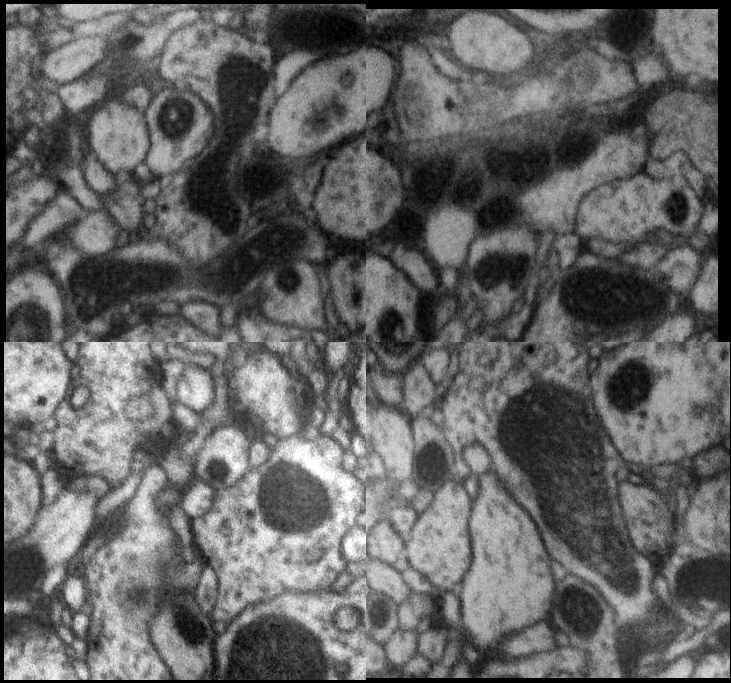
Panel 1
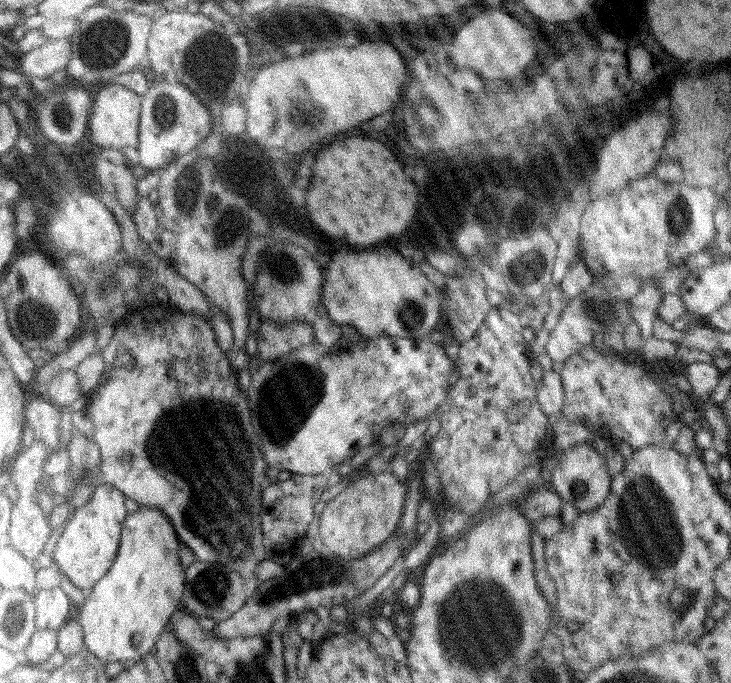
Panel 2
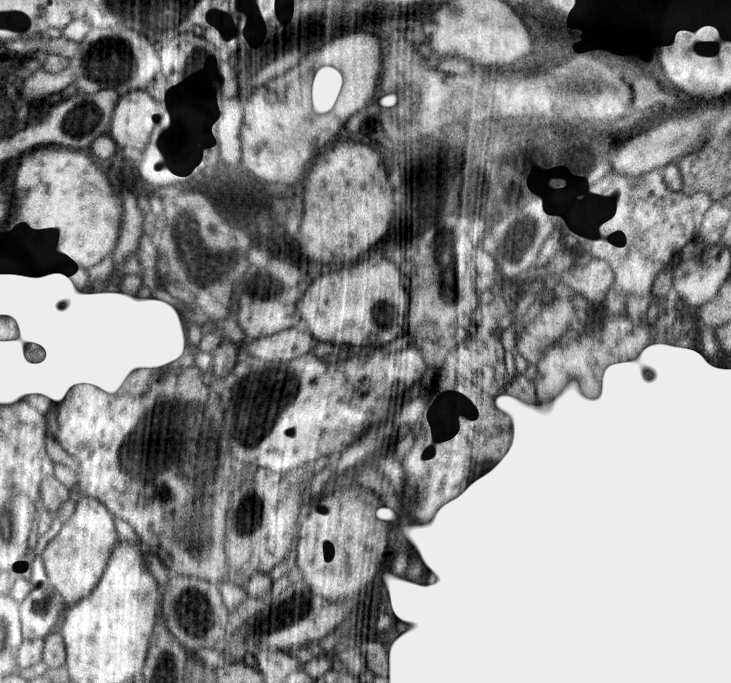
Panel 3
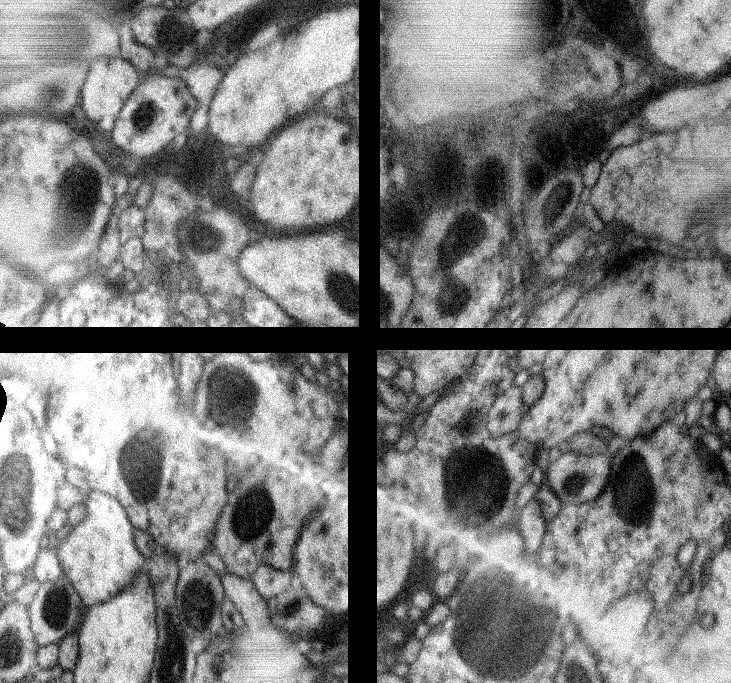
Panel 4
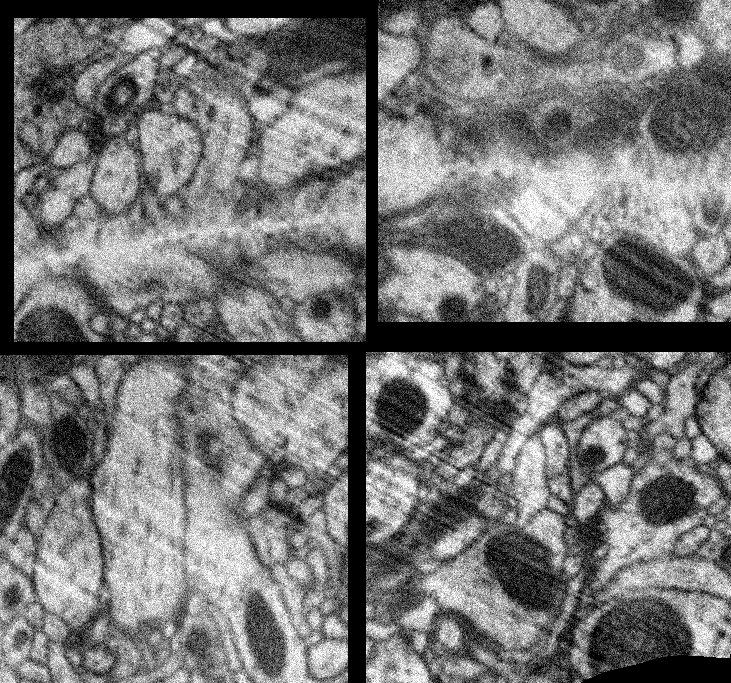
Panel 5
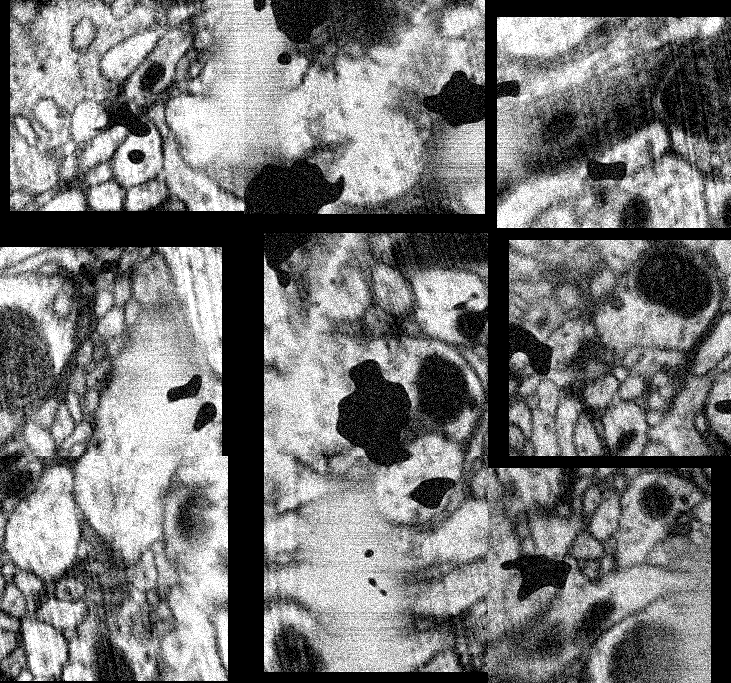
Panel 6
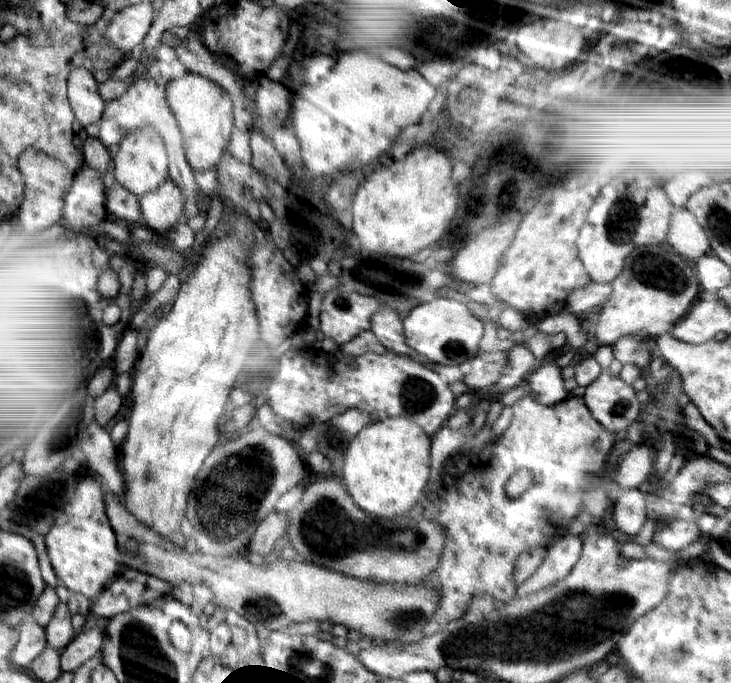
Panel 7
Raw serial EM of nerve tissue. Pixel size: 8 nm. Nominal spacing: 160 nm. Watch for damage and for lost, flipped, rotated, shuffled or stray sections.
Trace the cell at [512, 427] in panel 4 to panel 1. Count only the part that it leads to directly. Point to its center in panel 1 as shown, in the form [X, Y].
[196, 390]

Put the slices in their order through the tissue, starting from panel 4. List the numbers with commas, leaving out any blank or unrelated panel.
4, 3, 2, 1, 5, 6, 7

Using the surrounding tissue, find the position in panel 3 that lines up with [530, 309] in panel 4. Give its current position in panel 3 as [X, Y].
[508, 323]

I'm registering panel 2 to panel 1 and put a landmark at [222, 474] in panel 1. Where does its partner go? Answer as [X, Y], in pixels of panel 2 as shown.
[584, 487]

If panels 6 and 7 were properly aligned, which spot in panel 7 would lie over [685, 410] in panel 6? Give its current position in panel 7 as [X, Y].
[671, 388]

